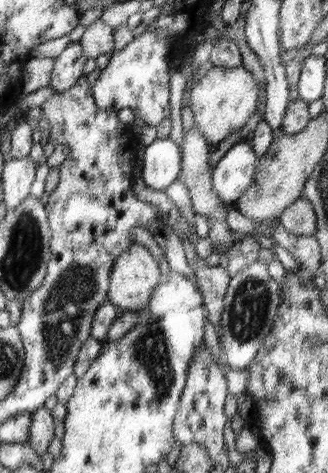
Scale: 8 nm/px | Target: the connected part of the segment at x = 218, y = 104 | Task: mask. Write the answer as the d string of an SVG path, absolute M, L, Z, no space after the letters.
M213 66L192 87L189 101L195 125L201 129L207 142L220 143L229 135L243 129L252 118L258 107L258 89L254 77L250 75L250 71L244 69L244 66L233 68Z

